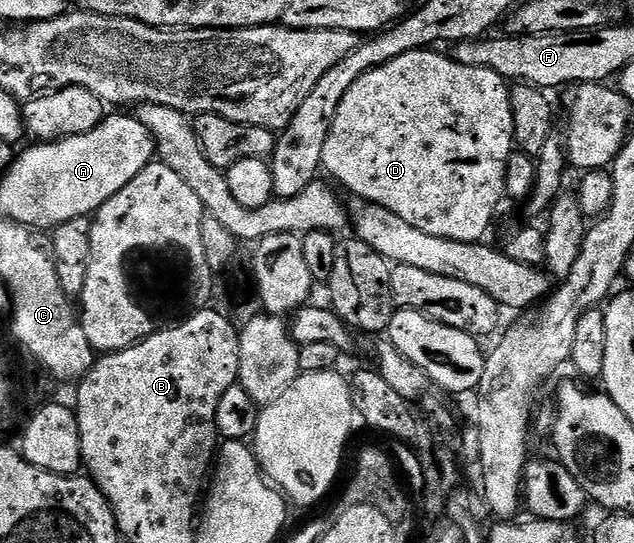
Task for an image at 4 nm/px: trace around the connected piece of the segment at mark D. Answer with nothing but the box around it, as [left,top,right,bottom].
[322,49,514,241]

